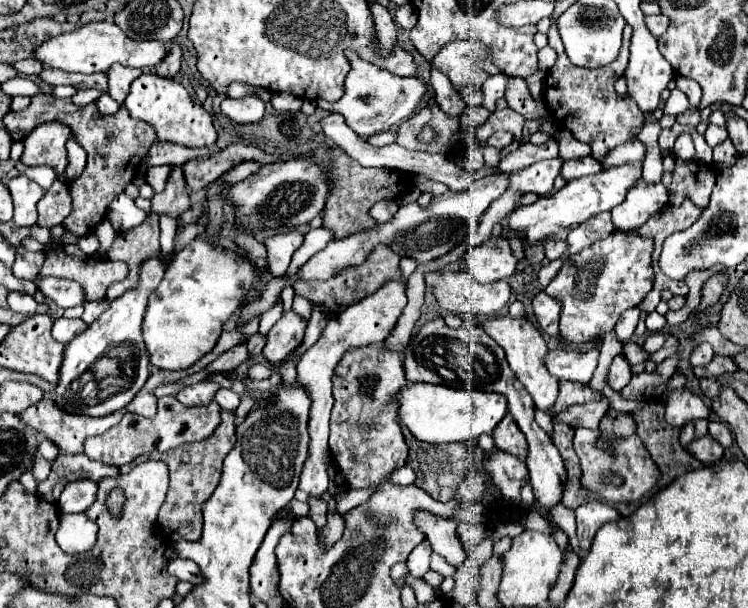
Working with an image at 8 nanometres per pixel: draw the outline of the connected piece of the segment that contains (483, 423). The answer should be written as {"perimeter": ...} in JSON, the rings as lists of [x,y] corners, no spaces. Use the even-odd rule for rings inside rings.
{"perimeter":[[[408,383],[398,391],[396,403],[400,423],[404,423],[414,437],[420,437],[418,429],[432,429],[432,433],[436,433],[436,437],[442,437],[444,443],[478,439],[482,433],[492,433],[492,429],[508,413],[506,397],[502,395],[450,389],[432,383]]]}

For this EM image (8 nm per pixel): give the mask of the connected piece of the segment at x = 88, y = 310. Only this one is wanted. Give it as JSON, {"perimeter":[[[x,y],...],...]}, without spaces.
{"perimeter":[[[100,299],[100,301],[92,301],[92,303],[84,303],[84,323],[86,325],[92,325],[106,309],[110,307],[110,301],[108,299]]]}

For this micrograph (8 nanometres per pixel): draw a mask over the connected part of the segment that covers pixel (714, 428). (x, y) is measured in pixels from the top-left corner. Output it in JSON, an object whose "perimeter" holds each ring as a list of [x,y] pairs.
{"perimeter":[[[710,421],[708,423],[708,433],[722,445],[722,447],[730,447],[732,445],[732,433],[728,431],[728,427],[722,421]]]}

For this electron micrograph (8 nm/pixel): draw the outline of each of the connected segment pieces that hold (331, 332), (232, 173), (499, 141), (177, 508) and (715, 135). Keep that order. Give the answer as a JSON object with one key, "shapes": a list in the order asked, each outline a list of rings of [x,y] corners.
{"shapes":[[[[388,281],[388,285],[384,285],[380,291],[376,291],[372,297],[362,299],[356,305],[350,305],[344,313],[340,313],[338,317],[332,317],[326,325],[326,329],[322,331],[320,339],[308,347],[304,351],[304,355],[300,357],[296,371],[298,371],[298,383],[302,385],[302,389],[308,393],[308,397],[312,399],[312,407],[310,407],[310,419],[308,419],[308,431],[310,431],[310,457],[304,465],[302,477],[300,477],[300,489],[306,491],[308,495],[322,495],[328,489],[328,473],[324,469],[324,465],[330,461],[330,449],[328,449],[328,421],[330,421],[330,409],[332,409],[332,375],[334,375],[334,367],[338,365],[340,357],[344,355],[344,351],[352,349],[352,347],[360,347],[360,345],[368,345],[368,343],[380,343],[384,341],[402,309],[406,307],[406,285],[402,281]]],[[[244,161],[244,163],[240,163],[240,165],[236,165],[234,169],[230,169],[224,177],[222,177],[222,181],[226,181],[226,183],[230,183],[230,185],[234,185],[234,183],[238,183],[238,181],[242,181],[242,179],[246,179],[246,177],[250,177],[252,173],[258,173],[260,171],[260,161]]],[[[494,133],[488,141],[486,141],[486,145],[490,145],[490,147],[496,147],[496,149],[504,149],[504,147],[508,147],[510,143],[512,143],[512,135],[510,133]]],[[[220,411],[220,425],[212,433],[212,437],[196,443],[186,443],[176,449],[164,451],[164,453],[152,453],[152,459],[164,461],[170,469],[170,485],[166,499],[158,511],[158,523],[162,525],[164,535],[176,543],[176,541],[198,541],[202,533],[202,503],[210,499],[214,493],[220,475],[222,475],[222,461],[228,451],[232,451],[236,443],[236,427],[234,427],[234,415],[228,411]]],[[[708,125],[708,129],[706,129],[706,133],[704,133],[704,139],[706,139],[706,143],[710,145],[710,147],[716,147],[716,145],[720,145],[722,141],[726,141],[726,137],[728,137],[728,133],[726,133],[726,129],[724,127],[716,127],[716,125]]]]}

